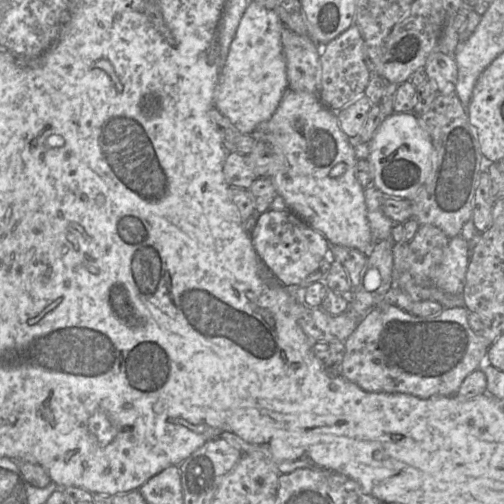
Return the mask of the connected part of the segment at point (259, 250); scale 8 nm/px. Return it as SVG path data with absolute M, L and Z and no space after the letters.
M289 209L268 210L259 215L250 235L253 249L260 261L287 288L297 288L319 269L321 261L330 254L331 245L325 237Z

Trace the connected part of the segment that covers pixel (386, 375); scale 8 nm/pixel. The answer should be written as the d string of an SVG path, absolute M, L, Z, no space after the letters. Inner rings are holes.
M392 303L380 305L370 310L363 318L361 318L355 331L345 341L345 352L341 366L341 375L346 380L355 383L367 392L405 393L422 399L433 396L453 396L458 392L462 382L470 373L477 369L482 369L483 365L486 363L486 355L489 348L489 344L484 337L473 331L470 327L468 314L469 311L464 306L444 308L443 311L437 315L415 316Z

